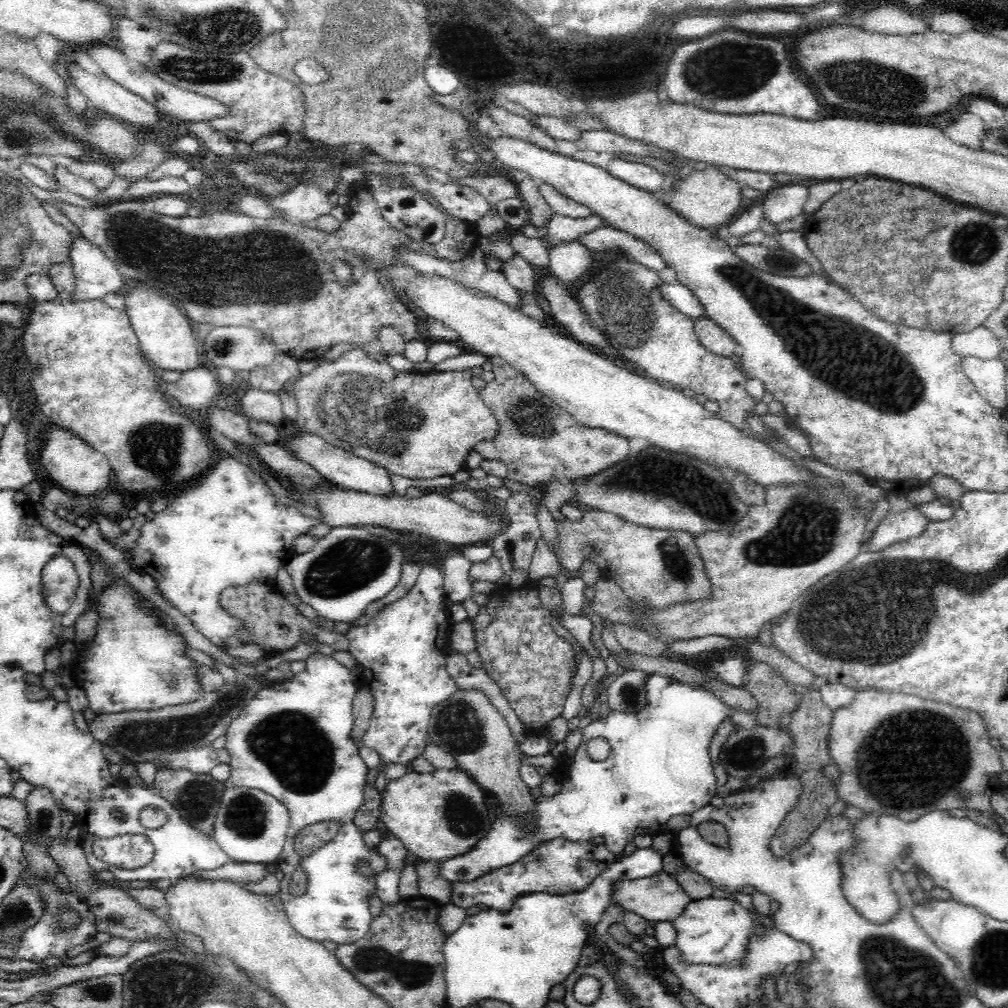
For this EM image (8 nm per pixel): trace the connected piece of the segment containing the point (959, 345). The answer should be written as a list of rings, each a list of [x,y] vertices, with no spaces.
[[[984,325],[977,326],[968,332],[952,335],[952,348],[961,358],[975,356],[976,358],[998,358],[1003,349],[1000,339],[994,336]]]

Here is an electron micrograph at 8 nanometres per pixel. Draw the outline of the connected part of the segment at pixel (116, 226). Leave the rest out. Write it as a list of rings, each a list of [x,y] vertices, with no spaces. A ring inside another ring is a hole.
[[[366,181],[352,185],[344,199],[347,219],[334,232],[324,232],[311,225],[289,223],[278,216],[271,219],[252,217],[235,212],[229,207],[227,209],[227,206],[199,217],[171,217],[156,210],[147,212],[142,200],[121,199],[106,208],[98,206],[88,210],[63,202],[54,204],[80,229],[84,239],[98,245],[114,262],[124,280],[138,280],[142,282],[142,286],[150,284],[150,292],[172,296],[176,305],[194,325],[212,323],[216,327],[252,328],[273,343],[280,353],[299,360],[319,359],[332,346],[351,342],[357,344],[373,361],[382,362],[387,357],[377,337],[382,327],[395,328],[407,341],[420,338],[420,316],[416,316],[404,304],[400,294],[396,294],[394,281],[390,277],[390,272],[398,264],[396,250],[402,248],[425,252],[437,259],[458,262],[466,259],[483,240],[477,223],[461,221],[444,212],[445,236],[442,241],[435,244],[412,241],[382,216],[376,204],[375,193]],[[334,259],[354,264],[354,282],[350,286],[342,286],[332,274],[330,263]]]

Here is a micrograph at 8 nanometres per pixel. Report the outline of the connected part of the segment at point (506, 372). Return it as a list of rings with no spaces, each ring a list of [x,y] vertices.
[[[499,356],[491,358],[491,362],[494,379],[479,391],[479,396],[484,405],[491,410],[492,415],[499,421],[499,432],[495,440],[477,443],[475,449],[484,460],[496,460],[504,463],[507,468],[507,477],[512,482],[521,482],[532,487],[548,486],[552,482],[552,478],[556,478],[560,484],[570,486],[572,482],[591,479],[592,476],[615,467],[617,463],[628,456],[630,442],[624,436],[600,428],[580,425],[576,418],[565,412],[542,392],[536,390],[532,381],[528,380],[528,377],[524,376],[524,373],[521,373],[515,365],[511,365]]]

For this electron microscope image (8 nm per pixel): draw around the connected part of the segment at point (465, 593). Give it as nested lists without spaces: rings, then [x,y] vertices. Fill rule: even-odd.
[[[450,550],[448,554],[442,556],[444,566],[441,571],[444,572],[444,590],[447,598],[447,604],[461,602],[466,598],[471,598],[471,592],[475,586],[468,579],[468,570],[472,561],[466,559],[461,551]]]

